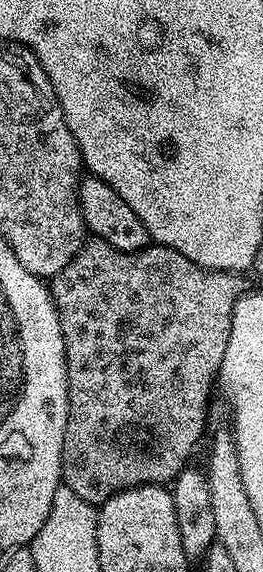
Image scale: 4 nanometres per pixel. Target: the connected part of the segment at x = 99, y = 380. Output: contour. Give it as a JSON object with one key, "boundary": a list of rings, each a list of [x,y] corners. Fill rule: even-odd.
{"boundary":[[[95,238],[85,239],[84,245],[50,278],[52,302],[56,307],[58,322],[62,326],[62,338],[66,350],[66,374],[68,375],[68,421],[62,446],[62,482],[78,498],[97,506],[105,504],[114,494],[125,492],[128,488],[137,488],[143,484],[167,485],[176,479],[181,470],[189,465],[192,451],[204,432],[204,422],[208,418],[208,399],[212,396],[212,386],[217,383],[222,366],[226,344],[230,339],[231,319],[234,306],[246,293],[244,280],[239,271],[219,272],[213,268],[203,268],[201,264],[190,262],[186,254],[168,248],[164,244],[149,243],[147,248],[137,252],[123,252],[110,242]]]}

